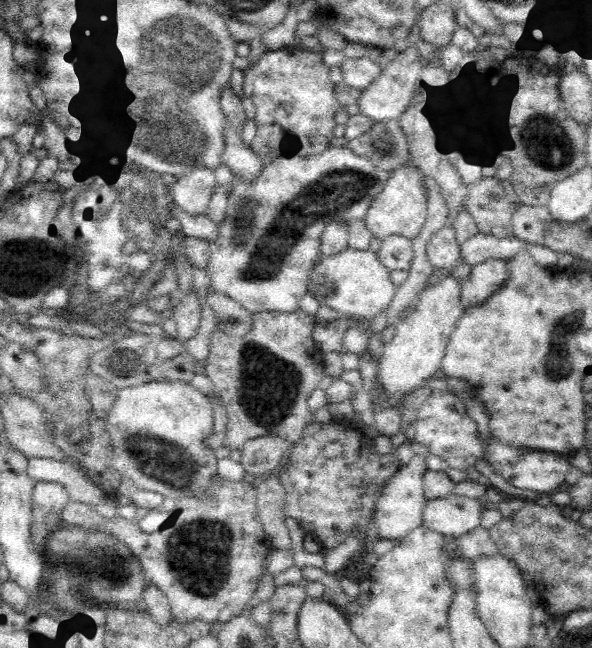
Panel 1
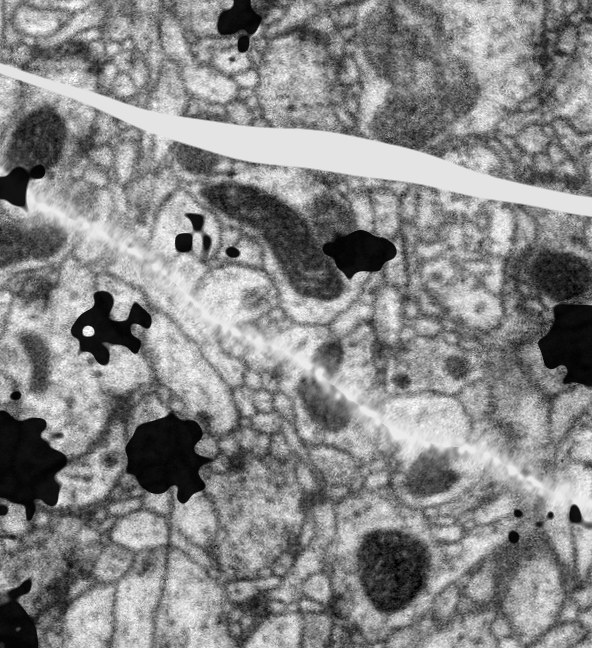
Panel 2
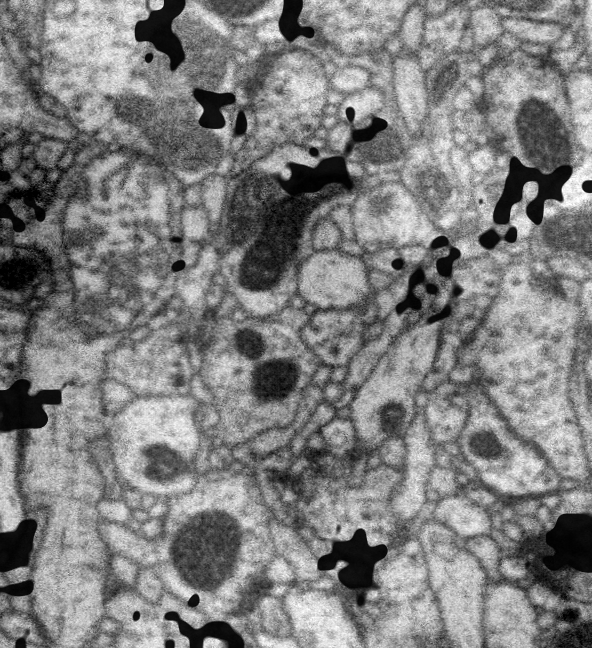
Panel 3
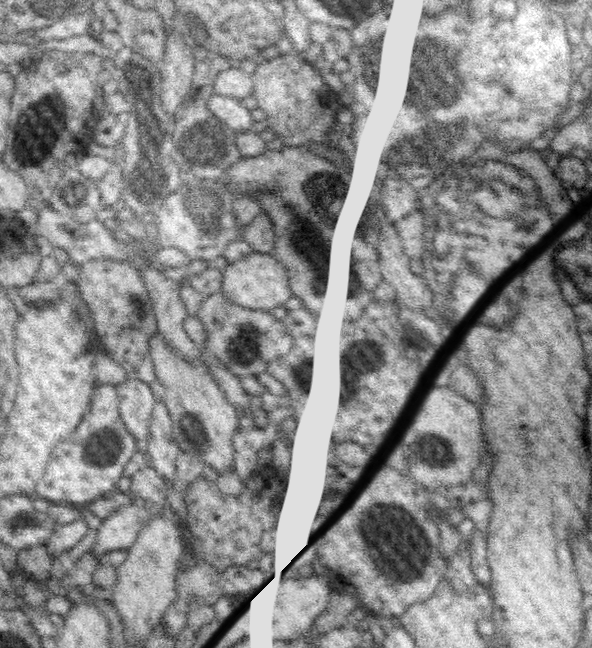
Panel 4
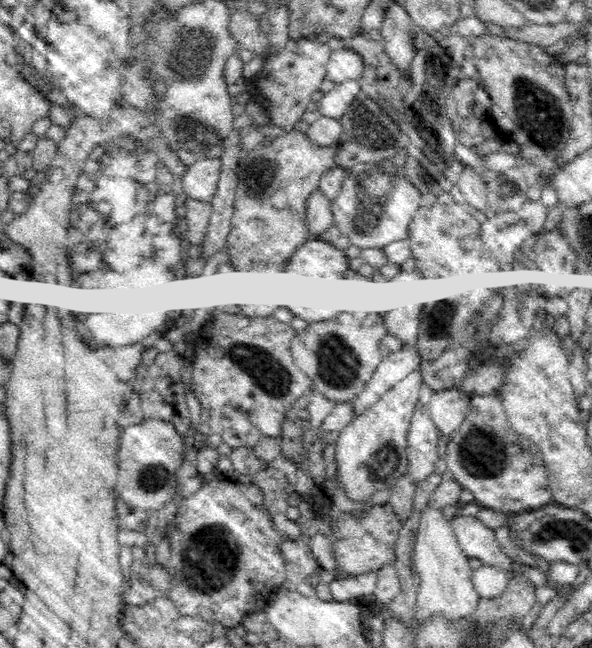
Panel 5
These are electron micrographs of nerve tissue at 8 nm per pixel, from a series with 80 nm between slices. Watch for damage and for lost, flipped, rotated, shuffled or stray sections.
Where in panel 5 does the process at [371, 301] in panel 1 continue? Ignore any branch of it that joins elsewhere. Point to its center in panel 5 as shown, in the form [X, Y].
[319, 266]

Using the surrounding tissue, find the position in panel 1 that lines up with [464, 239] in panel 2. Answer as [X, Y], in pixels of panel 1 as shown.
[116, 231]

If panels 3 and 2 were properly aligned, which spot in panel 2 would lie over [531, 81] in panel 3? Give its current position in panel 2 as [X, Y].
[53, 73]

